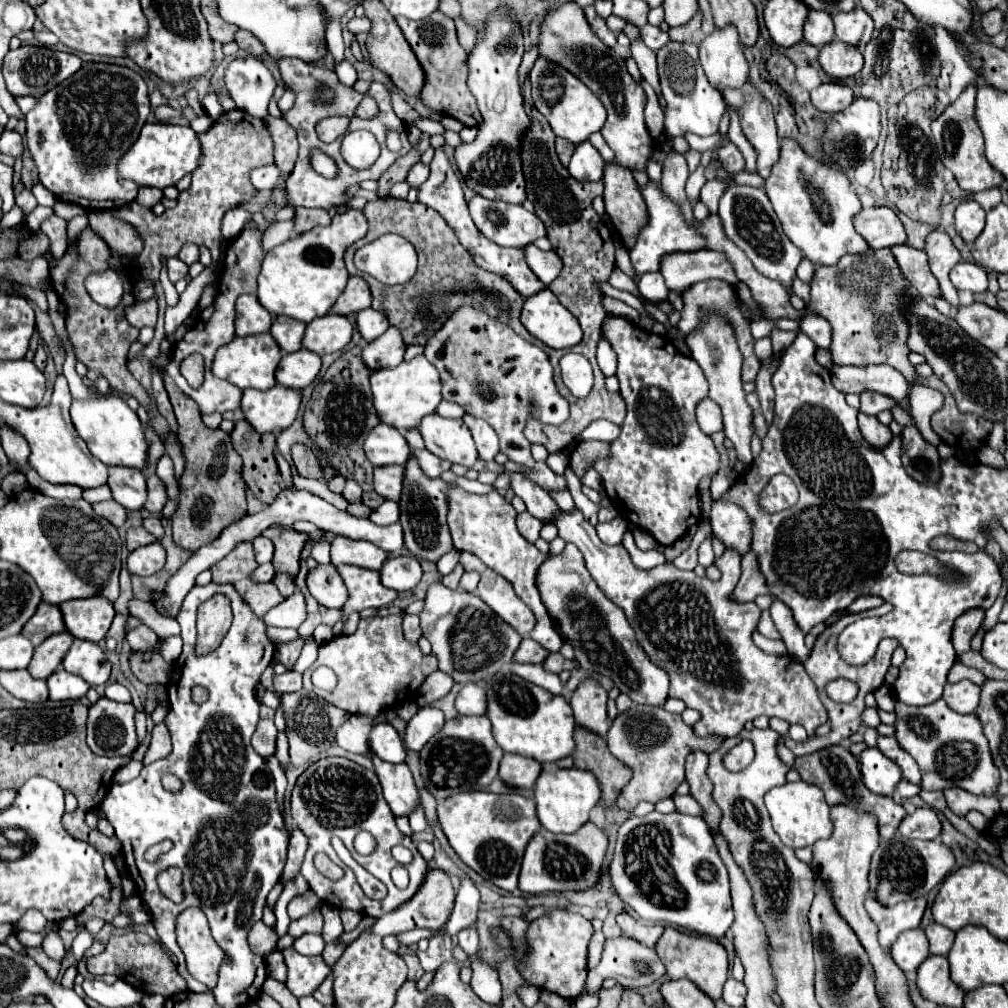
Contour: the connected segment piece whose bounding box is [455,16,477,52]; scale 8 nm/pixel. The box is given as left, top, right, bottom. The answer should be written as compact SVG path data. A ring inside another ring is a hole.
M461 16L455 18L455 24L457 24L457 34L459 34L459 40L461 40L461 46L469 52L473 48L473 42L477 38L477 28L467 24Z

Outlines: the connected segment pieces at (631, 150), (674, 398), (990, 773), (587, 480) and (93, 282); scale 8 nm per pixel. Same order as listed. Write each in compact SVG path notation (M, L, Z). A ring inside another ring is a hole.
M569 2L557 10L551 10L545 18L545 24L541 26L541 36L537 46L539 54L569 68L569 72L573 72L585 86L589 86L599 96L599 100L607 110L607 126L601 128L601 134L609 144L609 148L615 152L615 162L625 168L645 172L647 162L657 150L643 116L647 96L643 88L627 72L625 58L619 56L613 48L605 46L597 38L597 34L593 34L583 8L575 2Z
M609 316L605 320L605 334L619 358L619 394L627 402L627 416L621 426L621 436L611 442L611 454L607 458L595 460L593 468L601 474L603 488L613 508L617 512L623 510L625 518L633 526L651 532L661 546L671 546L677 538L687 534L691 524L697 524L701 520L699 482L705 476L713 476L719 468L719 454L713 446L711 436L701 432L695 420L697 404L707 398L705 374L701 366L697 366L693 358L683 356L669 338L649 334L639 326L627 322L625 318Z
M943 698L927 706L907 706L897 702L895 714L895 738L899 740L901 748L905 748L917 760L923 772L923 790L943 792L957 786L975 796L997 796L1001 778L977 714L959 714L951 710Z
M587 470L585 476L581 478L581 484L583 484L583 486L589 486L589 488L593 488L593 490L603 490L603 488L601 488L601 478L599 478L599 474L597 474L595 470Z
M106 270L98 276L87 278L87 290L95 302L99 302L101 306L113 308L117 306L117 302L121 302L123 280L113 270Z

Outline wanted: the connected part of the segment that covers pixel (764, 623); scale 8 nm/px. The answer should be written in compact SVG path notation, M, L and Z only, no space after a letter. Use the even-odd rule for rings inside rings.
M767 610L761 614L761 620L759 620L759 624L757 624L757 630L759 630L765 638L781 640L781 634L779 634L779 632L777 632L777 628L773 626L773 620L771 620L771 616L769 616L769 612L767 612Z

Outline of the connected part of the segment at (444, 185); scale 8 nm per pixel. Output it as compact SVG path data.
M437 148L437 150L435 150L435 158L433 158L433 162L431 162L431 176L427 178L427 182L423 182L423 184L417 188L417 192L419 192L419 194L417 194L417 202L425 204L425 206L429 206L429 208L433 208L433 210L437 210L437 212L445 218L445 222L453 228L455 236L459 238L459 242L461 242L463 248L471 254L473 262L475 262L479 268L483 268L483 270L487 270L487 272L495 272L495 274L503 276L505 280L509 280L509 284L511 284L523 298L529 298L529 296L533 296L533 294L537 294L537 292L541 292L541 290L547 288L545 284L541 284L541 280L539 280L539 278L535 276L535 272L529 268L529 264L527 264L527 260L525 260L525 252L523 252L521 248L501 248L501 246L497 246L495 242L487 240L487 238L477 230L477 226L473 224L473 220L471 220L471 216L469 216L469 208L467 208L467 202L465 202L465 198L463 198L461 182L457 180L457 176L455 176L455 172L453 172L453 168L451 168L451 164L449 164L449 160L447 160L443 148Z

